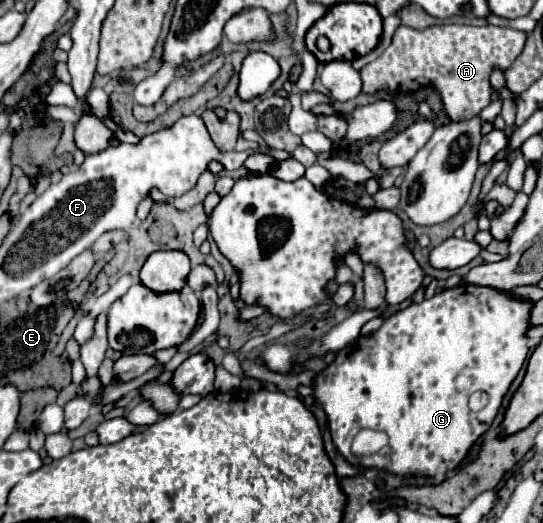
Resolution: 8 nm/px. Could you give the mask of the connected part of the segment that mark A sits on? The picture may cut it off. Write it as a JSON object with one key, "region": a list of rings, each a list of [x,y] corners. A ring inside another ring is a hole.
{"region":[[[401,25],[381,57],[361,69],[363,91],[367,95],[373,95],[381,89],[387,93],[413,93],[419,87],[431,85],[439,93],[451,121],[469,121],[491,103],[491,73],[495,69],[507,71],[511,67],[525,45],[525,37],[527,35],[521,31],[493,25],[431,25],[420,32]]]}

